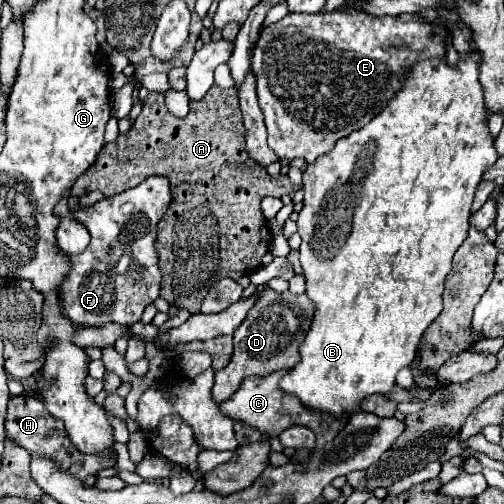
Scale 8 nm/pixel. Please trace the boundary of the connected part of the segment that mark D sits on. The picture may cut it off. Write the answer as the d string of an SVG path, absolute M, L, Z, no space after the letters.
M266 289L250 309L240 329L236 329L234 333L234 353L230 363L224 369L216 371L212 401L226 401L240 387L240 381L244 377L266 377L268 373L272 373L270 369L290 369L290 363L298 361L298 343L304 339L310 327L312 313L314 305L306 295L292 295L290 291L276 293L272 289Z

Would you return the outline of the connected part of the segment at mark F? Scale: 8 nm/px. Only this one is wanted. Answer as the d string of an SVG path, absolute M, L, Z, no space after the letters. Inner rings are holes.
M152 175L138 187L120 195L102 199L88 207L74 207L74 217L90 231L92 241L80 255L72 255L72 271L62 285L64 313L76 325L134 325L140 321L146 305L160 295L160 269L156 257L156 227L168 203L172 203L172 187L168 179ZM112 245L122 245L122 253L114 255Z

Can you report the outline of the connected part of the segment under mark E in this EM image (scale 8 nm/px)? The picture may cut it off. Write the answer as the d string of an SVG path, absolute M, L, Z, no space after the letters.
M320 11L320 13L292 13L286 15L282 21L276 21L268 27L262 29L258 43L252 51L252 73L256 77L256 93L258 93L258 101L260 107L264 111L266 117L266 129L268 129L268 145L270 149L286 161L292 161L296 157L302 157L306 163L312 165L312 161L316 161L320 155L330 153L336 145L338 139L354 133L356 129L364 127L376 113L380 113L384 109L384 105L388 105L388 101L396 95L396 91L400 91L400 85L408 79L408 71L412 69L412 65L416 65L416 61L422 59L444 59L446 57L446 49L448 49L448 31L440 25L432 25L432 23L424 23L424 21L398 21L396 17L370 17L366 13L356 13L356 11Z

